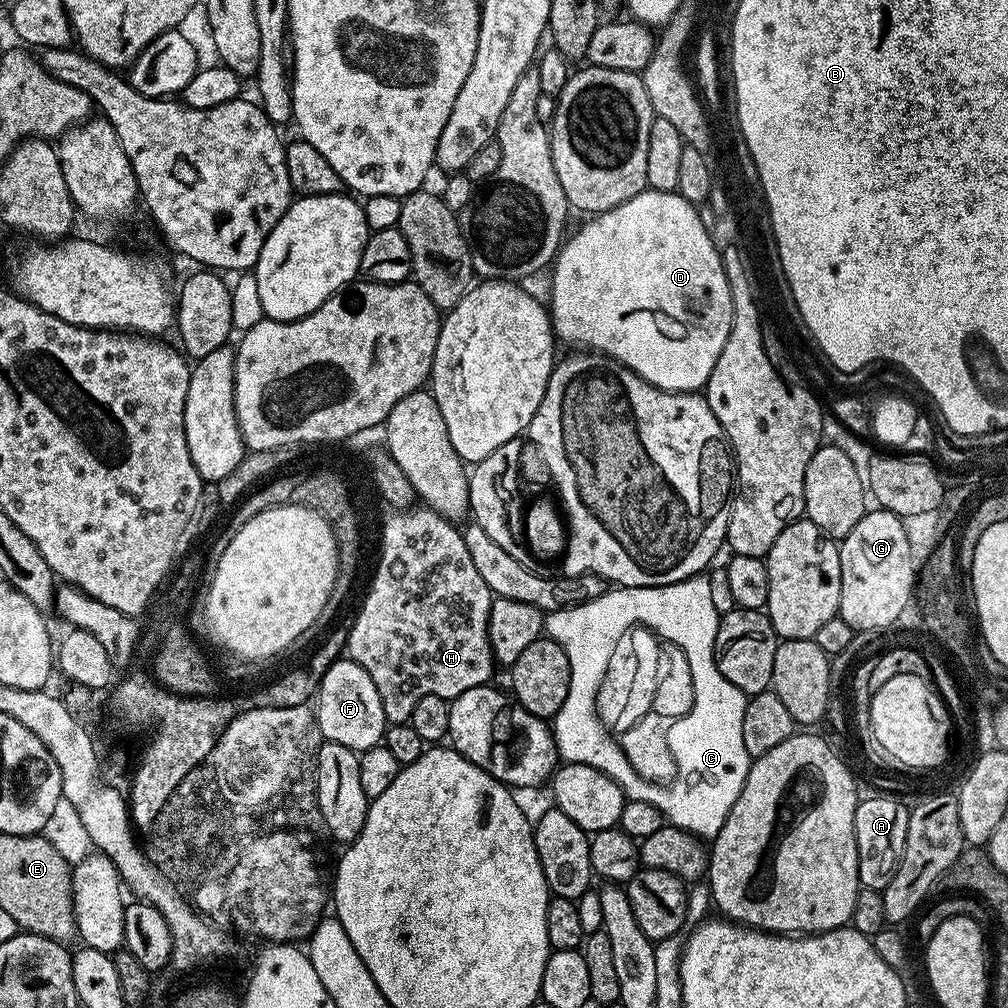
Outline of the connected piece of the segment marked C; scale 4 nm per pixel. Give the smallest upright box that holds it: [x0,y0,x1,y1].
[544,575,750,838]

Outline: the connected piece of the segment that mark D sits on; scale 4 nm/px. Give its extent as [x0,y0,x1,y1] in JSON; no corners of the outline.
[550,190,732,393]

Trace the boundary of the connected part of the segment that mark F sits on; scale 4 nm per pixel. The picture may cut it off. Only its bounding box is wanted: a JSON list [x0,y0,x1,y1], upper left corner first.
[314,659,386,754]

